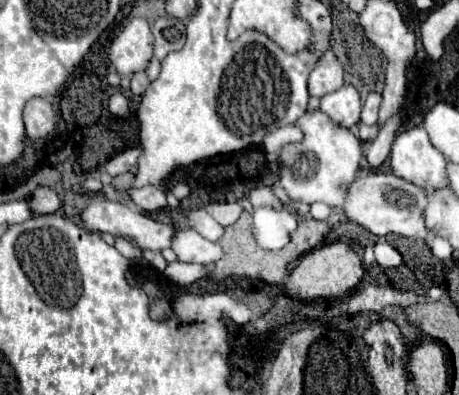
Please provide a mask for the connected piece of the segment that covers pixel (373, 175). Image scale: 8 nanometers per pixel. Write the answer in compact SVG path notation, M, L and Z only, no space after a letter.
M364 171L360 173L350 185L348 193L342 205L342 211L346 219L362 225L374 235L402 235L410 239L424 239L428 235L428 229L422 221L422 211L426 207L426 197L420 187L414 183L408 183L392 173L382 173L382 171Z

